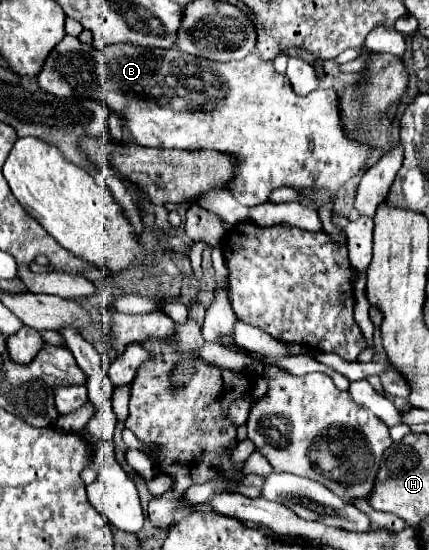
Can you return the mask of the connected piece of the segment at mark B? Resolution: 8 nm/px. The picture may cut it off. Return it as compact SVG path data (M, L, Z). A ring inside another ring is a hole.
M64 36L64 40L48 54L36 80L44 92L50 92L58 98L74 96L104 102L110 112L122 118L130 140L138 146L178 150L212 148L236 154L240 158L238 180L234 180L228 190L244 206L268 202L272 190L280 186L290 186L296 190L326 186L336 192L346 180L362 170L362 164L370 156L370 148L344 136L334 90L318 88L308 96L296 96L288 78L284 74L276 74L272 62L264 62L256 54L250 54L238 62L222 64L188 56L176 48L156 48L154 64L154 48L112 44L106 46L106 52L102 52L94 44L80 42L76 36Z

